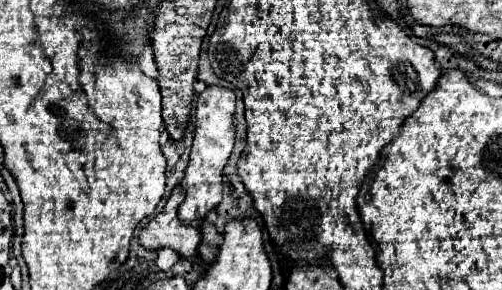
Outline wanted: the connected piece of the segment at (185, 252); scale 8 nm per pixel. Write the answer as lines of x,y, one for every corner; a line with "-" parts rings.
175,187
171,191
171,197
167,199
163,211
141,229
139,243
151,251
157,251
161,247
171,247
177,251
179,257
197,261
201,233
199,233
199,229
195,229
191,225
179,223
177,207
181,203
183,203
183,191
181,191
181,187

